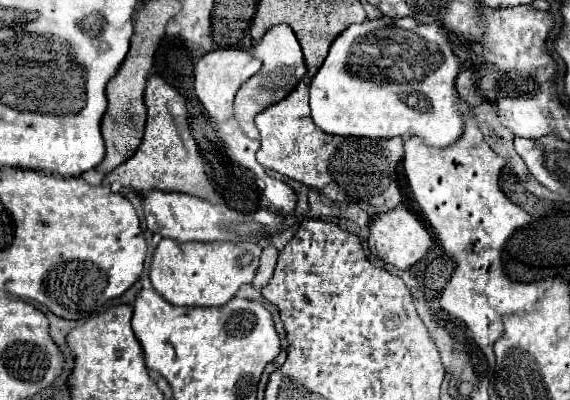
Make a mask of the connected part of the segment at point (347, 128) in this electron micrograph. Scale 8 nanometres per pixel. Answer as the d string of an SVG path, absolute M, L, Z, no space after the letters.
M382 16L362 24L348 26L330 46L330 52L310 82L310 108L314 124L338 136L366 136L366 138L392 138L392 136L420 136L428 146L446 148L462 134L462 118L458 112L458 94L454 80L460 60L454 56L448 34L440 24L418 24L412 18L392 20Z

